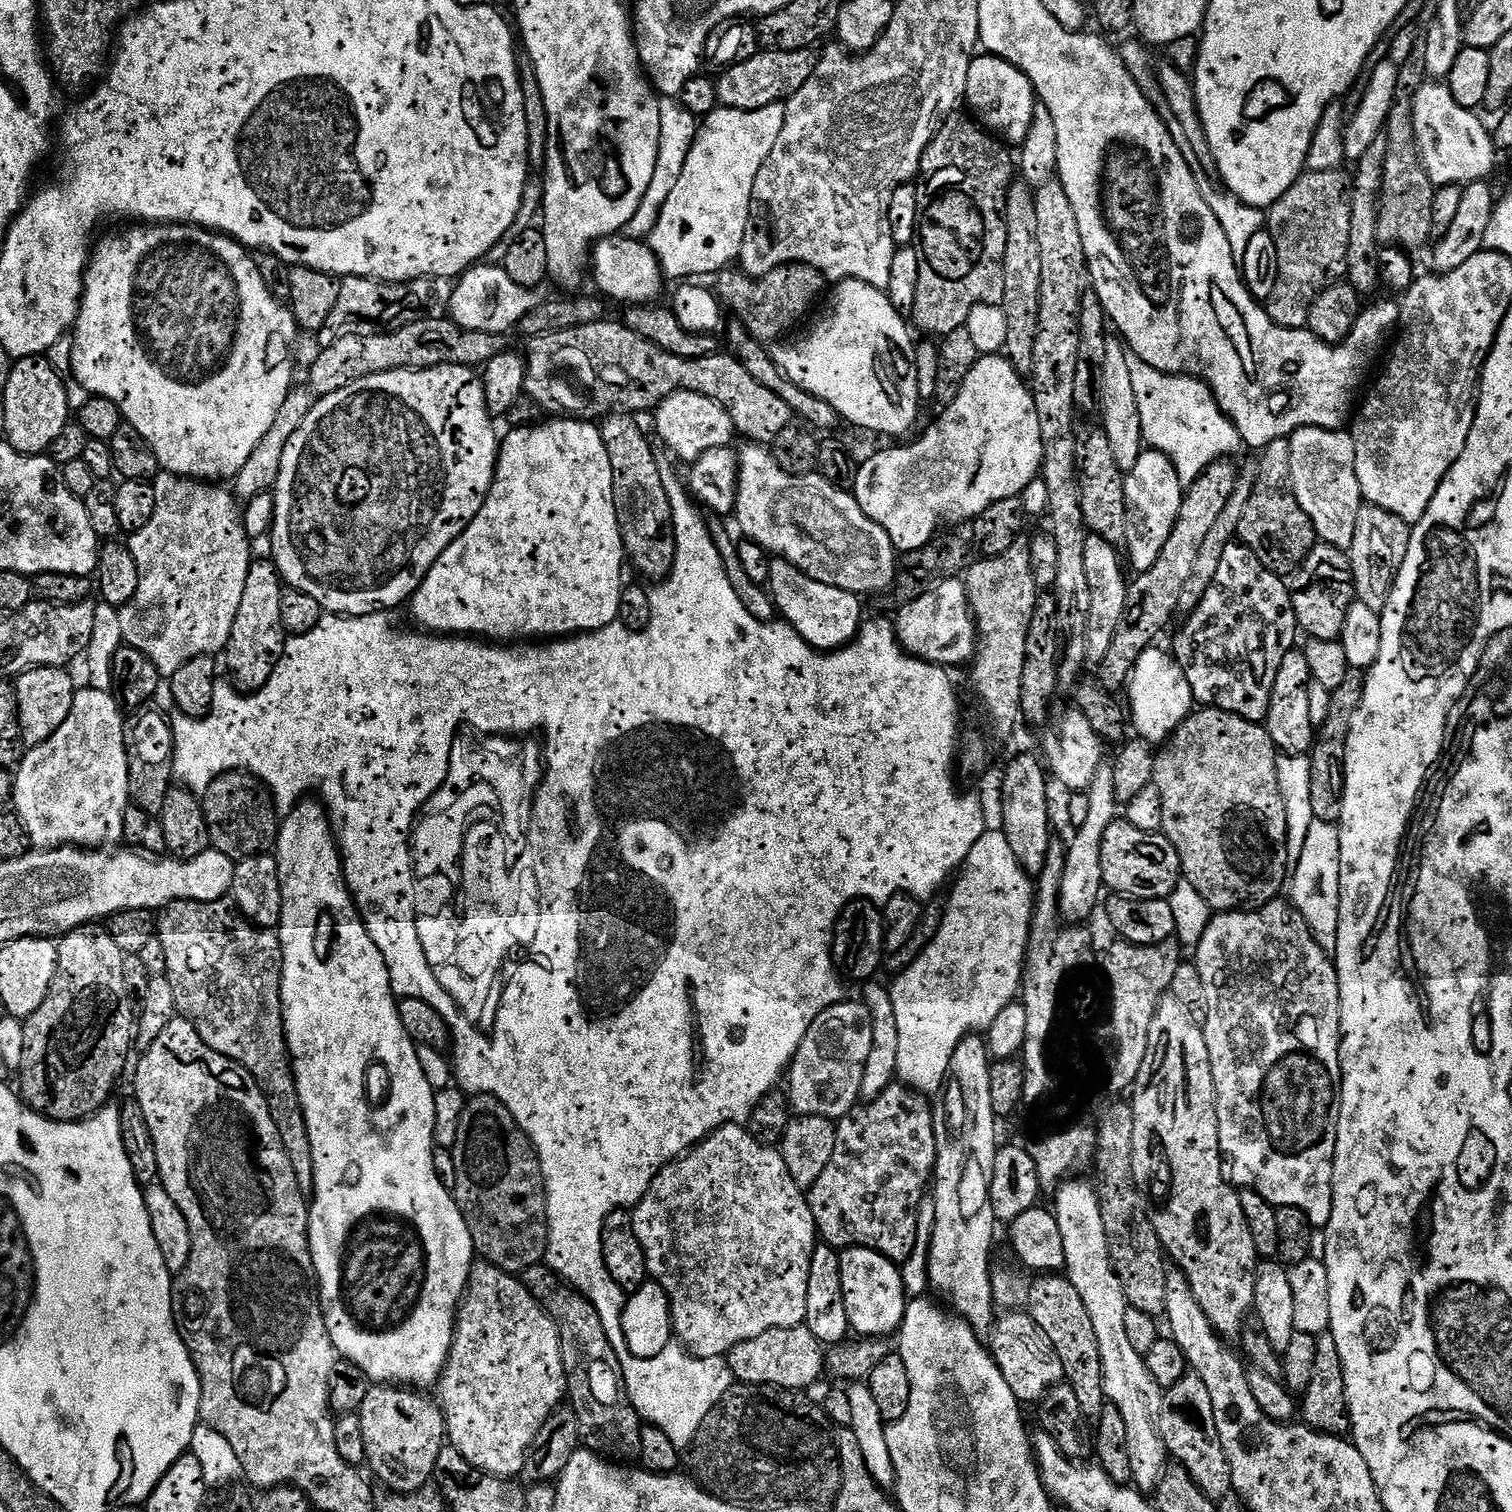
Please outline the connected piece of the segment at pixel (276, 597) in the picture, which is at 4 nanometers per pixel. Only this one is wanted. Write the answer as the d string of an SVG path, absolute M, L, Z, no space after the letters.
M253 570L246 578L246 590L242 592L242 606L234 622L234 630L228 639L226 657L231 683L245 694L260 691L270 682L280 659L284 657L286 633L282 622L282 577L279 572Z

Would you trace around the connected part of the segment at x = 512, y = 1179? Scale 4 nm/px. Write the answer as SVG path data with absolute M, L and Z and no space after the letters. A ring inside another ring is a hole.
M483 1094L473 1095L473 1100L460 1112L460 1125L456 1128L456 1145L452 1148L452 1168L456 1171L456 1188L454 1184L454 1199L456 1205L460 1207L462 1218L472 1235L472 1244L475 1246L479 1259L489 1260L496 1268L501 1268L504 1272L524 1272L527 1268L532 1268L536 1263L543 1261L548 1254L548 1195L544 1193L544 1175L540 1158L536 1155L536 1149L528 1140L528 1135L518 1126L518 1122L506 1110L506 1106L501 1100L494 1100L490 1096Z

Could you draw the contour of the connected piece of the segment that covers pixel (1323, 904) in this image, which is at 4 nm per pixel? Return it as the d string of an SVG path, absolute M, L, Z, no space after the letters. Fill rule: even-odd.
M1314 820L1309 828L1306 847L1299 859L1299 866L1291 873L1290 892L1294 906L1310 926L1314 938L1329 954L1338 946L1338 922L1340 921L1340 875L1342 874L1342 854L1340 834L1337 825Z

